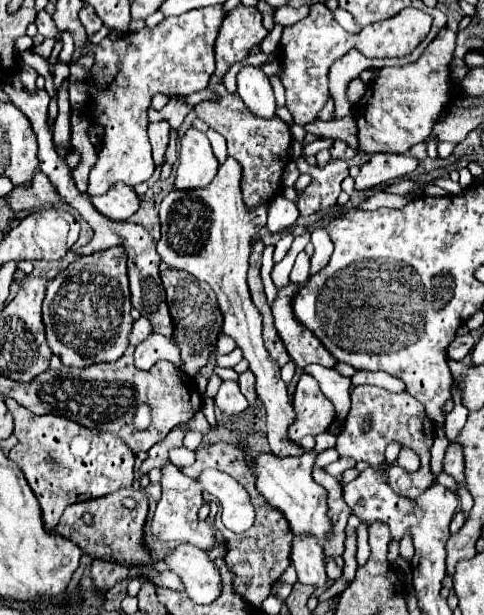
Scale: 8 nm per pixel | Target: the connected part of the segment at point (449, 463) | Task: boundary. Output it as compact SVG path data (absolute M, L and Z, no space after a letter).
M451 443L445 451L445 461L443 461L443 469L445 473L449 473L457 483L463 483L465 485L465 463L463 463L463 453L461 453L461 445L457 443Z

